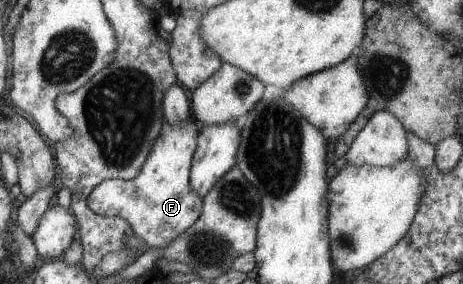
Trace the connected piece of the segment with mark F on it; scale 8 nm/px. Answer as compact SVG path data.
M190 118L180 127L166 128L161 133L152 147L151 154L143 166L143 170L134 180L103 180L100 186L95 186L94 190L88 195L88 207L97 215L103 217L122 217L131 226L132 234L139 236L148 244L147 249L153 246L166 246L172 240L178 238L182 233L186 233L202 214L203 198L190 188L189 176L193 154L197 147L197 134L200 124L194 118Z

